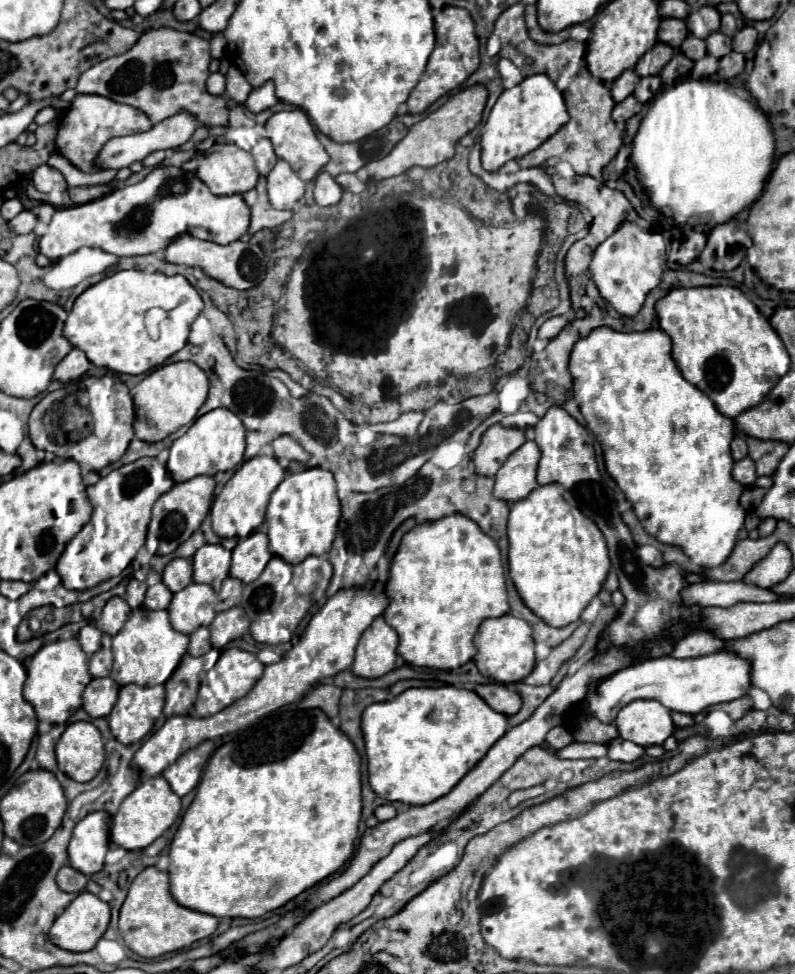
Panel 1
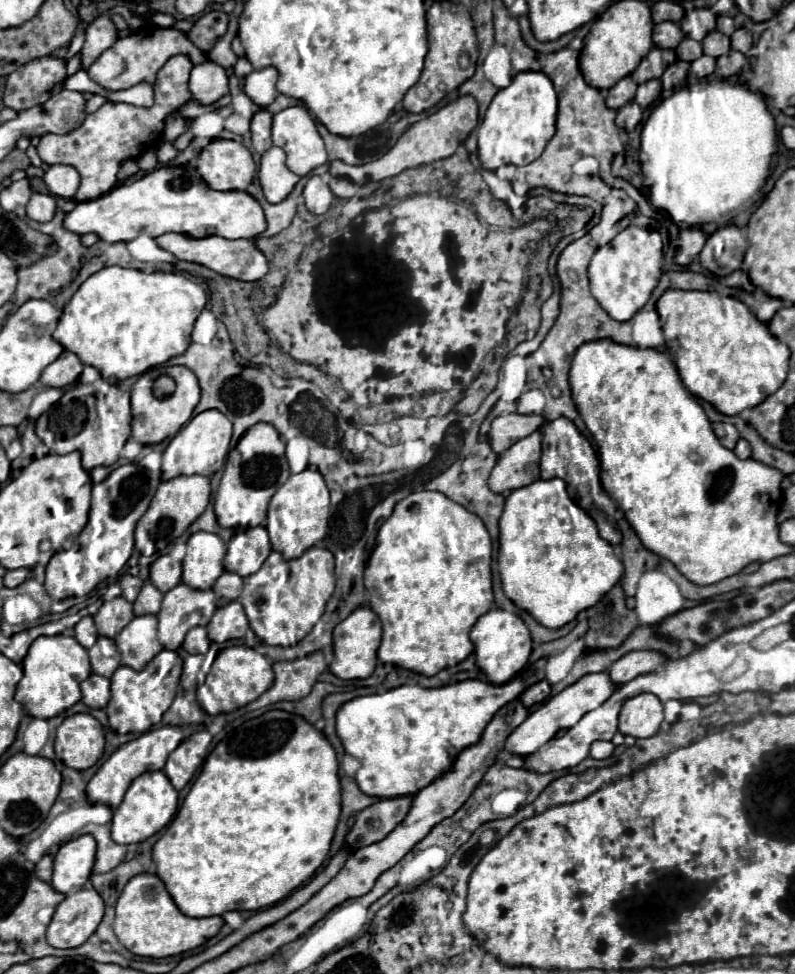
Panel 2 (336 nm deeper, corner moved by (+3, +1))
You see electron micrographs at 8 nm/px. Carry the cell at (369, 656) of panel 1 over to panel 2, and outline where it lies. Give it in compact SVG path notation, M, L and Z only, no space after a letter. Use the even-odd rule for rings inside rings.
M367 607L355 609L345 621L341 621L333 631L333 653L335 661L329 665L331 673L339 679L367 679L373 675L377 665L377 649L381 645L381 621L379 617Z

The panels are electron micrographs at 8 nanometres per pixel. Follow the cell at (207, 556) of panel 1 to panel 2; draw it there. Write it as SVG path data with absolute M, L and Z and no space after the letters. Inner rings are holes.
M199 531L187 541L187 555L183 559L183 583L193 589L211 589L217 577L225 571L225 543L221 537Z

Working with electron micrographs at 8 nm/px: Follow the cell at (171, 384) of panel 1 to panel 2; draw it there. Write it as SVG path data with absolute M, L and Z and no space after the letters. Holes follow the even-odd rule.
M155 367L143 373L131 389L131 413L133 413L131 439L141 445L153 445L153 443L161 443L167 437L173 437L193 417L193 409L199 403L199 393L201 393L199 381L193 375L193 371L189 371L187 367ZM163 373L175 379L177 389L167 399L155 399L155 395L151 393L151 387L153 387L153 381Z

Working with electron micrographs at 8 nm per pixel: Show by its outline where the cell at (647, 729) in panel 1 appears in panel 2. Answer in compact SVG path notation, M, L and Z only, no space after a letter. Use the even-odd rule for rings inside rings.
M641 693L623 703L619 713L619 731L635 739L653 737L663 721L663 705L655 695Z

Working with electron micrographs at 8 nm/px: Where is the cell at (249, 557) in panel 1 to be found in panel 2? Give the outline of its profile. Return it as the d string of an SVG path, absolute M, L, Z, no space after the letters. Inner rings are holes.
M251 527L247 531L235 533L227 545L225 571L233 571L241 577L255 573L271 553L271 543L265 527Z

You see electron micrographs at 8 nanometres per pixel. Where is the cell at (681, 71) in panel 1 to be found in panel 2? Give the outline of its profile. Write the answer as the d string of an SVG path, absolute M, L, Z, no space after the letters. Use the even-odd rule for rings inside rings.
M675 61L673 65L669 65L669 67L665 69L665 75L661 77L663 89L665 89L665 91L677 89L679 85L683 85L687 73L689 73L689 63L687 63L687 61Z

